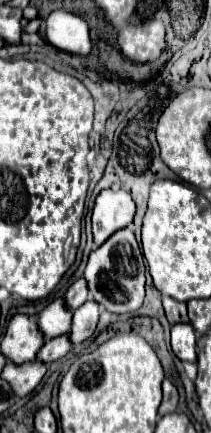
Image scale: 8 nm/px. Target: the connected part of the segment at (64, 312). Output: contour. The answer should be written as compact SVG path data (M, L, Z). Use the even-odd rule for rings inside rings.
M58 298L42 312L38 312L36 322L44 340L50 340L50 338L56 338L58 334L68 332L68 326L72 326L72 312L64 306L64 300Z

